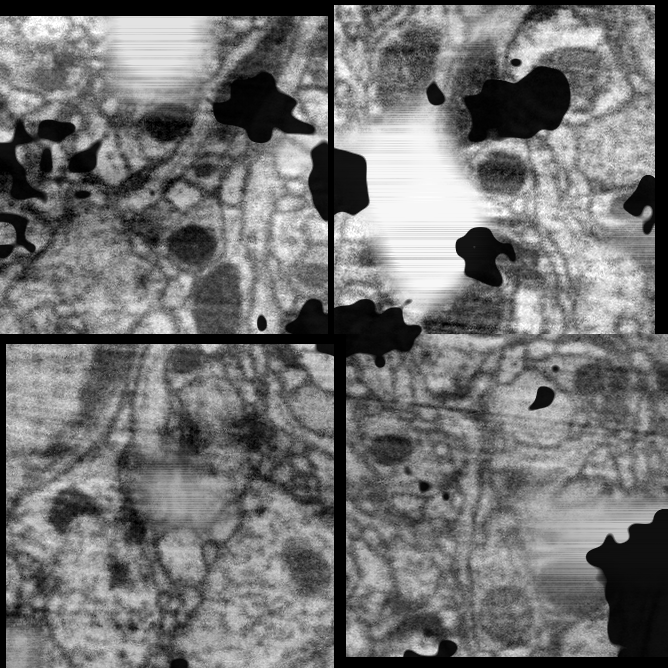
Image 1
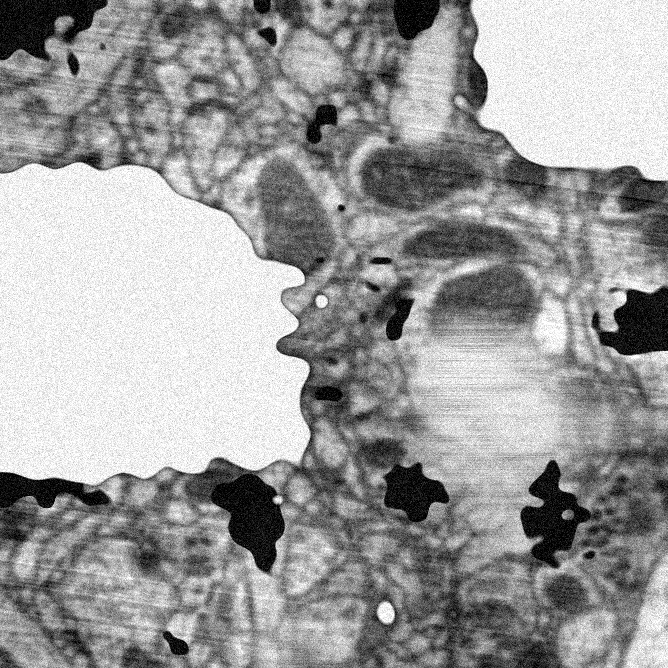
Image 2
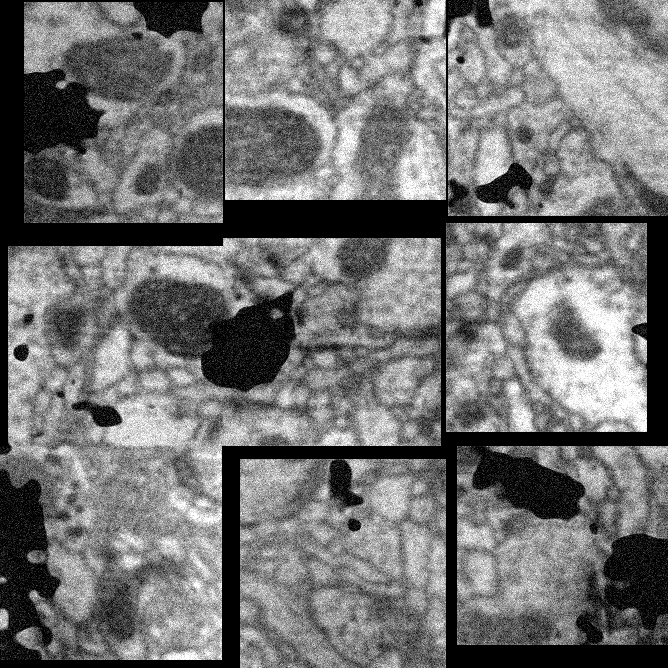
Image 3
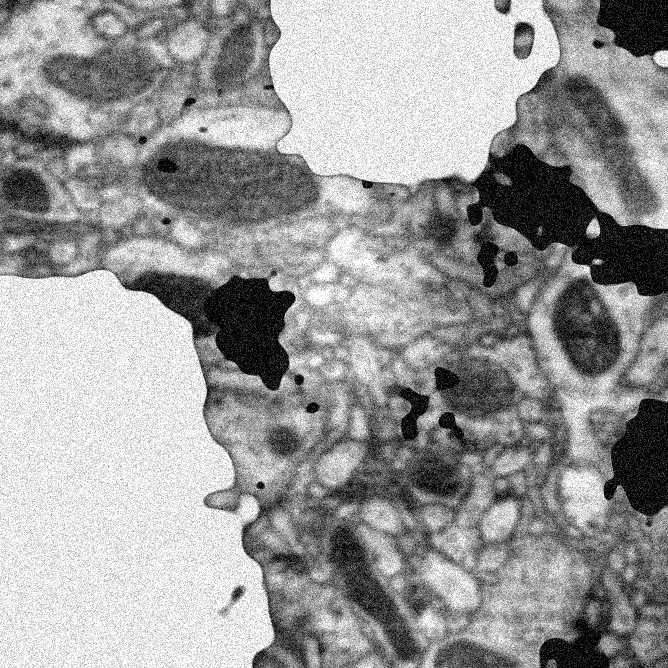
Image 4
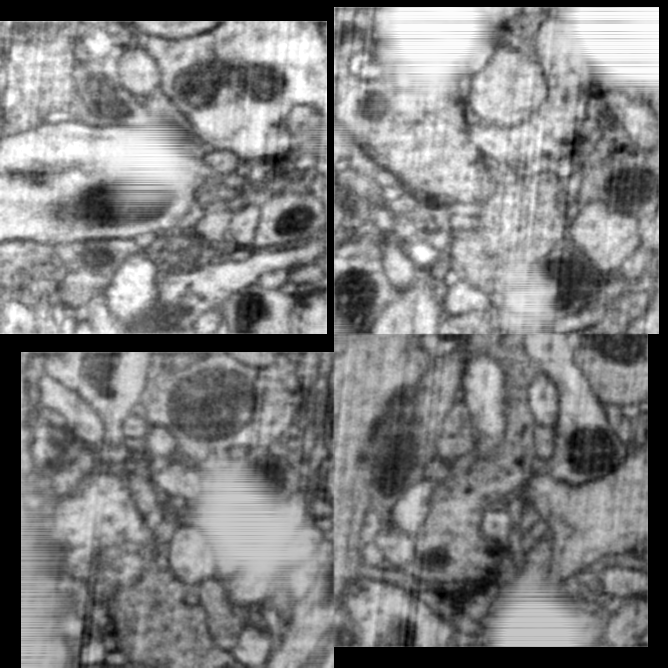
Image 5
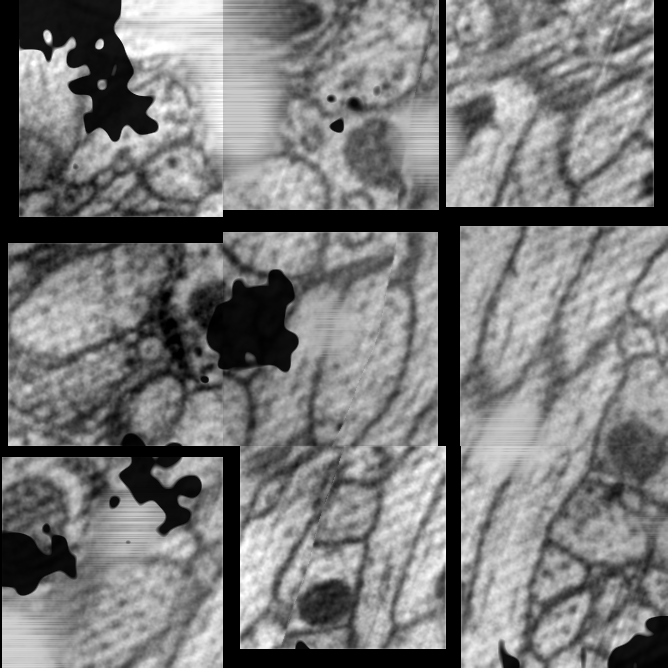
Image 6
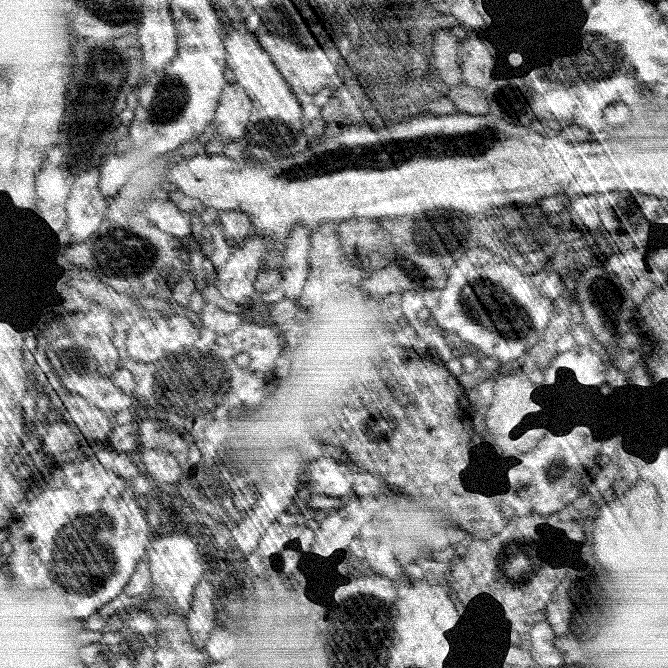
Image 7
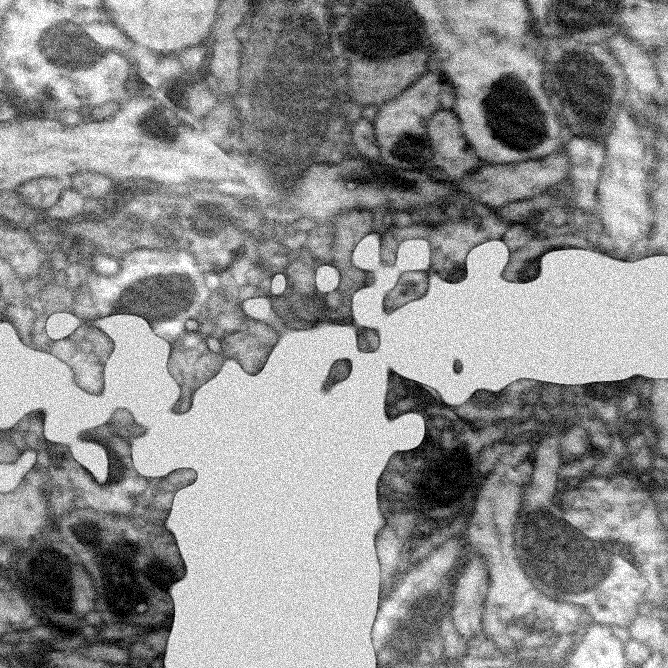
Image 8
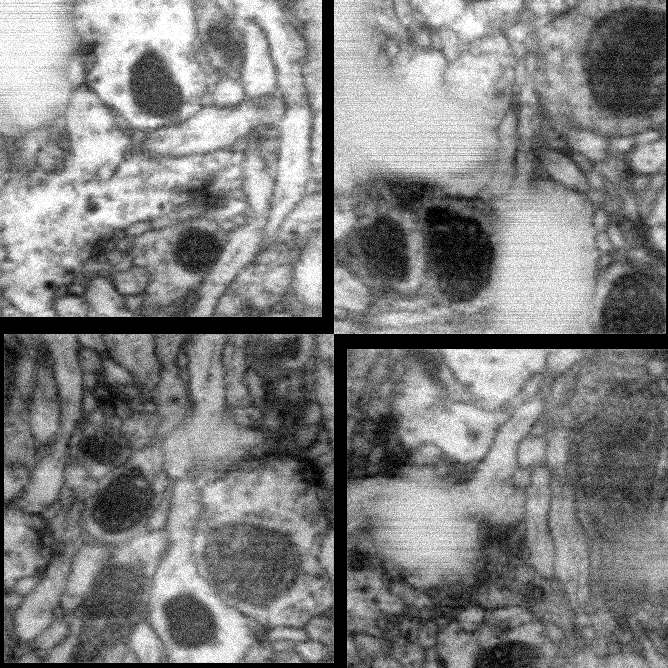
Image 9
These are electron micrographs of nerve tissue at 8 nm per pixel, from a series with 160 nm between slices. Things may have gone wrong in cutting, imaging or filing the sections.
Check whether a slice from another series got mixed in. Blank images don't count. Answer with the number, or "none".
6

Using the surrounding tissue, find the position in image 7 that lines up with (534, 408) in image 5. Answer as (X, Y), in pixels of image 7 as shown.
(221, 95)

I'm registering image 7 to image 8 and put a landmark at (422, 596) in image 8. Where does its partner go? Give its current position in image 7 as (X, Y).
(231, 609)

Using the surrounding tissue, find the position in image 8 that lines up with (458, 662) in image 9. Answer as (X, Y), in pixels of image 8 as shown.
(97, 301)

